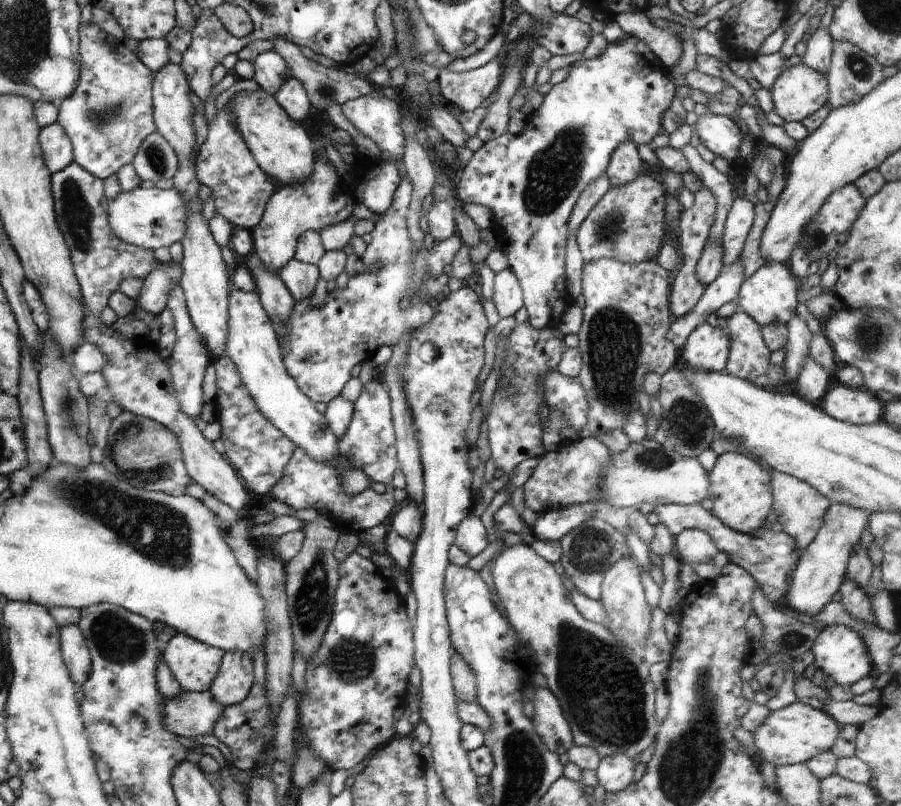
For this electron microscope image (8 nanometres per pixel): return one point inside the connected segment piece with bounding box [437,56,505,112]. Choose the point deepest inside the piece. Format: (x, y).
(466, 91)

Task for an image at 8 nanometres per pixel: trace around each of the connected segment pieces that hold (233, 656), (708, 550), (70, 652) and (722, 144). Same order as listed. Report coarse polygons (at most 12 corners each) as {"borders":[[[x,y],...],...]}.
{"borders":[[[226,651],[210,693],[224,707],[253,686],[253,656]],[[701,529],[673,538],[683,562],[713,563],[719,549]],[[77,625],[62,631],[62,656],[80,687],[93,670],[90,648]],[[707,112],[692,129],[701,144],[728,162],[744,134],[730,117]]]}

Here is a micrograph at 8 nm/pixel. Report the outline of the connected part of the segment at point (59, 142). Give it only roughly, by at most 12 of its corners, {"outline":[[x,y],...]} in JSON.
{"outline":[[58,122],[39,134],[51,175],[74,161],[74,144]]}

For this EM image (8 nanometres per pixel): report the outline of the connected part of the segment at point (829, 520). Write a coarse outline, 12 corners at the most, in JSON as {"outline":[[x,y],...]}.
{"outline":[[831,502],[786,595],[816,616],[843,586],[869,514]]}

